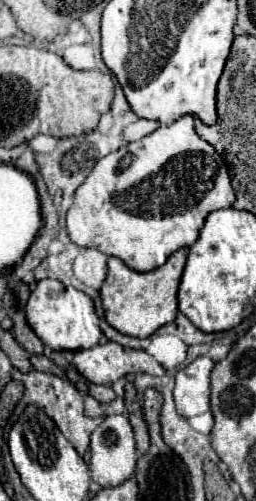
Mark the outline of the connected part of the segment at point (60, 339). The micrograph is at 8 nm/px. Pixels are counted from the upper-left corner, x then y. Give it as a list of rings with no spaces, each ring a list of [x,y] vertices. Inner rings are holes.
[[[44,279],[36,283],[36,289],[32,291],[26,305],[26,319],[34,333],[40,337],[40,341],[54,351],[90,349],[98,345],[102,337],[94,301],[86,293],[74,289],[72,285],[66,287],[62,281],[56,279]]]

